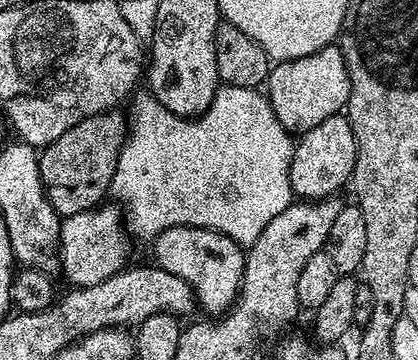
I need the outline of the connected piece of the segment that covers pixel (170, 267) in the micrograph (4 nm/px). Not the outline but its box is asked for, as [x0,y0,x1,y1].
[154,225,246,309]

